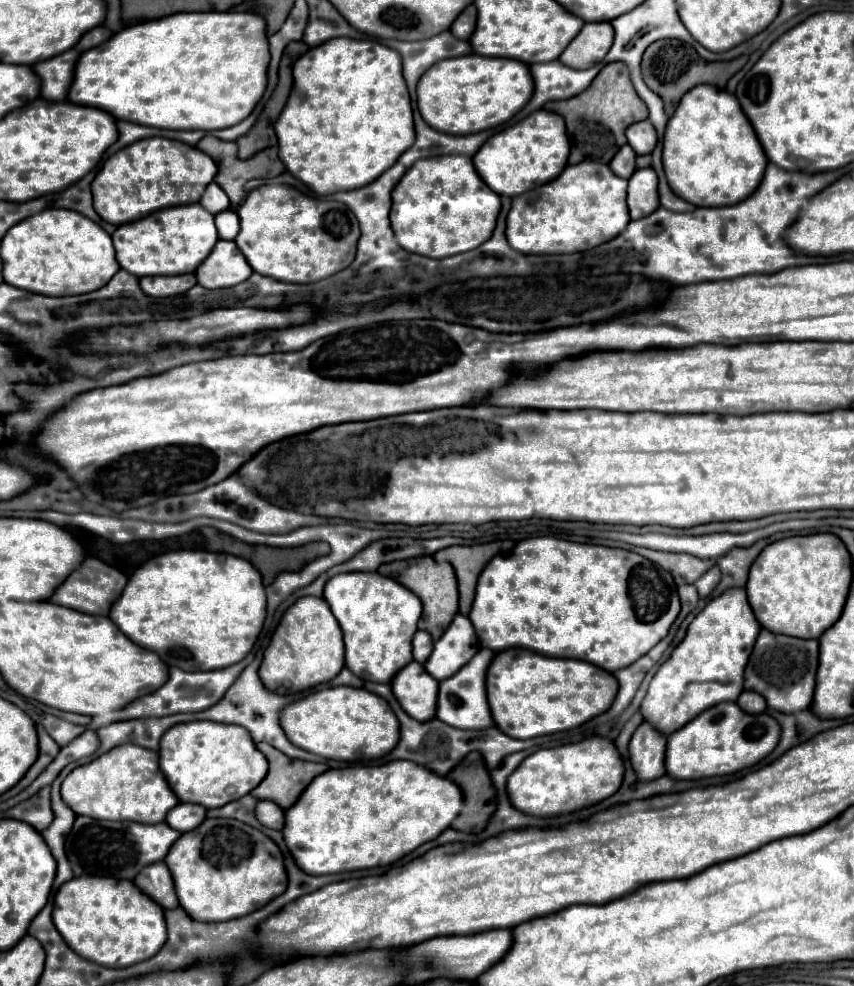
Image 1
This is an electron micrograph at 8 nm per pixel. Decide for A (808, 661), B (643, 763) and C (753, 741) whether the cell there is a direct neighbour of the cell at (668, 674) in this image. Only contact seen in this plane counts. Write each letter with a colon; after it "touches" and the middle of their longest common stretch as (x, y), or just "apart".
A: touches (748, 658)
B: touches (654, 729)
C: touches (699, 714)

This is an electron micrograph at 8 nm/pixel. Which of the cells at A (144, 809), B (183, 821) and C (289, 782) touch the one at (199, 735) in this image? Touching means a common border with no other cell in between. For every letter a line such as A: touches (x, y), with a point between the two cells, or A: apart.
A: touches (165, 778)
B: touches (194, 804)
C: touches (267, 769)

